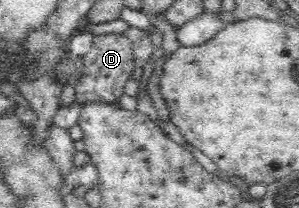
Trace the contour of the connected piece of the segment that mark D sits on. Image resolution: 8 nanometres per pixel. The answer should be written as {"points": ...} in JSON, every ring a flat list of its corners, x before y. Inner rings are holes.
{"points":[[123,33,93,36,91,49,84,54,84,72,74,85,75,97,84,106,88,102,114,103,124,96,124,86,134,70,134,54,130,39]]}

